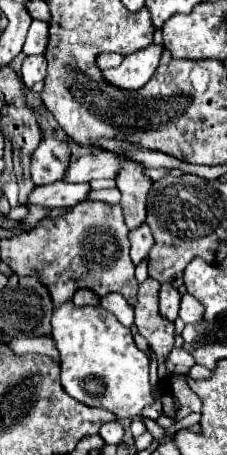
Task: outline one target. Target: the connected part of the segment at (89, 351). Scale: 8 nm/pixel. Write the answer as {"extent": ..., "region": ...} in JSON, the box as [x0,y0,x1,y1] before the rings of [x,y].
{"extent":[51,300,153,420],"region":[[[69,300],[53,310],[51,326],[53,326],[51,338],[55,340],[61,356],[61,386],[71,398],[87,406],[111,410],[117,416],[117,420],[133,418],[141,414],[145,406],[153,404],[151,382],[149,382],[149,356],[137,348],[131,330],[123,326],[111,312],[107,312],[101,306],[75,306]]]}

